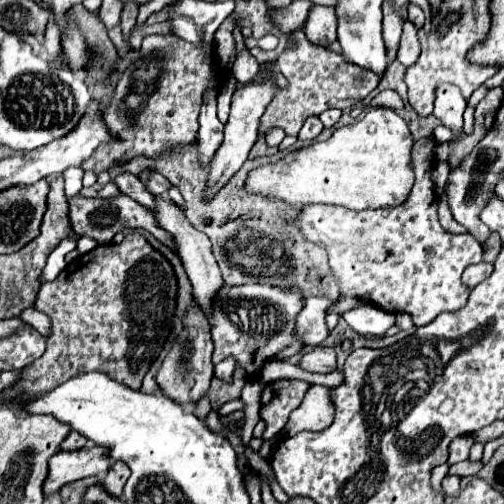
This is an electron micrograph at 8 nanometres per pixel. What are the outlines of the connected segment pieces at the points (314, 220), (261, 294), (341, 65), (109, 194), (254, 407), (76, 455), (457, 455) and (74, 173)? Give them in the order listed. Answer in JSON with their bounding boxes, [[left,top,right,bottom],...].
[[293,136,483,326],[211,284,303,376],[259,30,381,136],[79,182,119,198],[240,379,266,447],[43,446,111,494],[447,436,473,466],[63,166,83,198]]

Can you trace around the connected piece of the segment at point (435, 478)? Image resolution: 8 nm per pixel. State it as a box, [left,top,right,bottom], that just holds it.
[431,464,447,492]

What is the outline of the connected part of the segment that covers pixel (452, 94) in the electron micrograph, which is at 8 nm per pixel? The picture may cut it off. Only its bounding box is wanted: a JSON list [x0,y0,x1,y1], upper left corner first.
[433,84,465,144]

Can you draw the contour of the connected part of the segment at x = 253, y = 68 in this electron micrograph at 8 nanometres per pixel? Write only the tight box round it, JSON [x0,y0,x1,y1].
[232,48,260,83]

